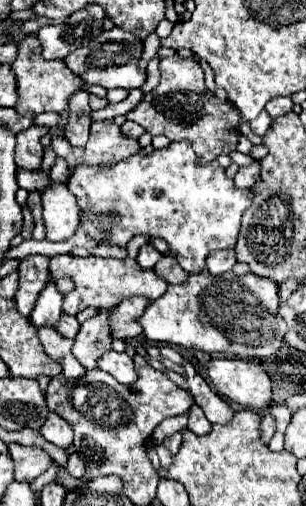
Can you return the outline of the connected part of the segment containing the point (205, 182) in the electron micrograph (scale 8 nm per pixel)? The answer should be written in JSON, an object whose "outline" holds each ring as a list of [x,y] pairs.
{"outline":[[[171,142],[167,148],[155,150],[153,154],[137,152],[133,158],[127,158],[121,164],[113,164],[107,168],[99,166],[79,166],[71,178],[67,188],[75,194],[81,206],[81,222],[85,222],[85,232],[97,240],[99,244],[115,244],[127,246],[129,240],[137,234],[149,234],[153,238],[163,238],[169,242],[171,252],[177,256],[177,262],[189,274],[199,274],[207,268],[205,260],[213,250],[235,248],[241,214],[251,202],[251,190],[237,190],[233,180],[225,176],[223,166],[213,160],[209,164],[201,164],[191,144]]]}

